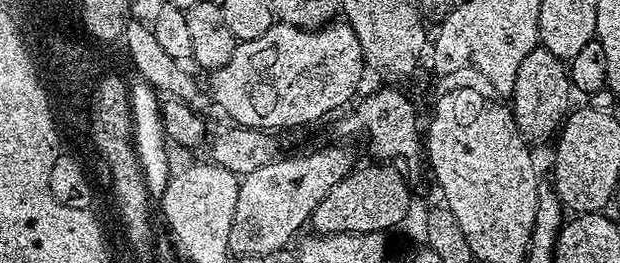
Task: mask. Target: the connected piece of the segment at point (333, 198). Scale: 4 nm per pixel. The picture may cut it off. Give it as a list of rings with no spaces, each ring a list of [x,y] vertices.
[[[381,161],[376,164],[378,167],[361,167],[350,171],[347,178],[339,181],[319,201],[315,209],[311,223],[318,232],[334,235],[350,231],[351,233],[371,233],[372,231],[391,232],[392,227],[400,228],[407,215],[407,209],[414,201],[414,192],[409,192],[409,183],[401,171],[396,171],[396,166]]]

